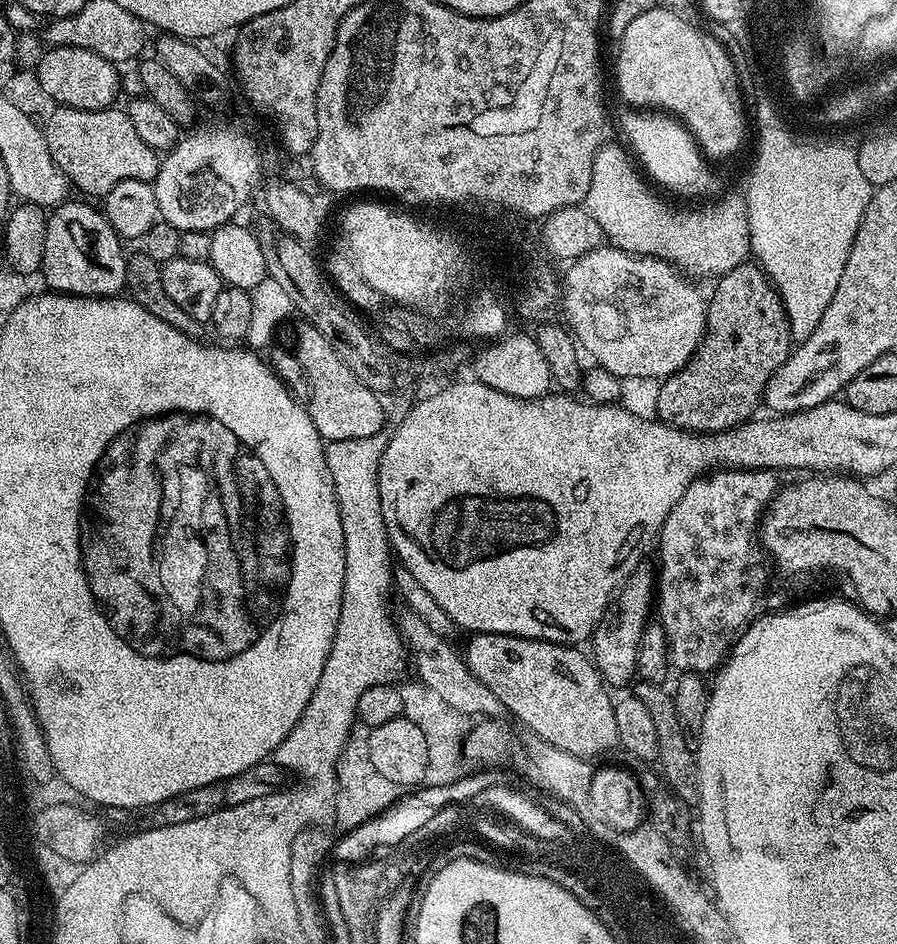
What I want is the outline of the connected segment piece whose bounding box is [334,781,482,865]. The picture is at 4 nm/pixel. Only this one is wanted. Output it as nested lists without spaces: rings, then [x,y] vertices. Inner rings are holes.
[[[452,781],[450,784],[442,786],[424,786],[419,790],[412,790],[409,794],[401,795],[400,799],[386,809],[381,816],[370,818],[362,822],[354,830],[344,832],[335,842],[334,856],[337,856],[341,865],[355,865],[357,862],[366,861],[372,856],[377,848],[396,847],[398,844],[414,835],[420,827],[430,822],[439,811],[448,805],[459,805],[462,801],[480,796],[480,783],[476,781],[465,781],[459,783]],[[420,791],[421,792],[416,792]]]

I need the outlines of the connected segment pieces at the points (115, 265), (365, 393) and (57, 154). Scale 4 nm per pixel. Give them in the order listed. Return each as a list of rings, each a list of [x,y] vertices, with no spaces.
[[[69,198],[63,204],[51,209],[46,226],[46,250],[42,273],[45,282],[53,292],[62,292],[65,296],[120,296],[126,288],[126,262],[128,256],[110,222],[99,207],[91,208],[80,200]]]
[[[311,322],[295,329],[289,352],[276,352],[270,356],[270,363],[277,376],[288,385],[296,401],[310,414],[310,422],[323,429],[324,424],[332,424],[340,432],[341,441],[364,442],[367,436],[376,436],[384,424],[384,408],[380,405],[381,397],[371,392],[368,387],[342,362],[331,339],[319,332]]]
[[[60,106],[55,111],[56,113],[49,118],[48,124],[46,123],[48,146],[52,149],[52,156],[56,159],[57,164],[60,165],[73,185],[81,184],[90,195],[103,198],[107,192],[114,190],[114,186],[118,186],[118,182],[127,180],[155,181],[160,169],[161,153],[152,149],[138,136],[134,122],[130,120],[123,107],[113,106],[87,112]]]

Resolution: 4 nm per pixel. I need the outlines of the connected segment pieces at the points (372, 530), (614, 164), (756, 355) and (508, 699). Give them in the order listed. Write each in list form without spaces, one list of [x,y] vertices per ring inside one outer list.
[[[340,446],[344,448],[325,449],[326,466],[330,466],[330,474],[334,478],[334,494],[338,498],[338,510],[342,518],[342,534],[346,550],[346,574],[342,590],[342,610],[338,618],[338,630],[334,634],[334,642],[330,646],[330,654],[326,658],[326,666],[322,670],[322,678],[318,678],[318,686],[302,714],[302,718],[290,733],[291,740],[282,742],[275,753],[284,764],[292,765],[300,775],[305,777],[302,783],[308,792],[316,792],[316,796],[330,794],[335,797],[336,764],[340,761],[342,750],[348,744],[348,737],[353,735],[352,723],[357,723],[358,698],[370,690],[370,686],[379,684],[396,684],[399,676],[406,668],[406,649],[400,638],[400,630],[394,619],[394,612],[388,609],[388,595],[394,592],[392,570],[394,553],[388,542],[386,522],[382,518],[382,498],[378,494],[378,470],[382,462],[383,447],[364,448],[368,446]]]
[[[611,142],[600,145],[594,158],[586,201],[588,213],[598,222],[598,226],[604,231],[605,241],[611,247],[620,248],[624,252],[633,252],[635,256],[671,257],[672,260],[680,261],[683,268],[708,271],[727,268],[728,264],[734,262],[735,259],[749,255],[752,243],[748,231],[744,229],[744,209],[747,203],[743,195],[727,196],[724,194],[711,202],[689,207],[692,208],[689,212],[683,212],[680,208],[671,208],[663,200],[665,199],[663,195],[652,200],[651,190],[653,189],[649,181],[642,175],[633,157],[623,147],[621,148]]]
[[[743,262],[734,267],[718,282],[718,286],[711,289],[706,300],[708,306],[708,329],[704,332],[702,342],[696,347],[696,352],[688,359],[686,366],[682,366],[672,376],[663,377],[660,389],[658,390],[656,415],[663,424],[668,424],[671,428],[681,428],[684,432],[694,432],[697,434],[707,434],[709,432],[730,432],[740,424],[747,424],[749,420],[757,415],[756,407],[759,409],[762,404],[764,387],[770,382],[770,378],[782,367],[789,358],[794,348],[792,331],[788,325],[788,315],[784,309],[782,298],[776,293],[776,288],[759,264],[755,262]]]
[[[478,632],[471,637],[472,640],[468,644],[468,652],[466,651],[466,659],[468,669],[478,678],[478,682],[482,682],[482,686],[486,686],[490,690],[490,694],[494,694],[494,698],[498,698],[498,702],[502,702],[505,713],[517,716],[522,723],[529,729],[531,735],[540,736],[546,742],[550,742],[554,746],[558,746],[558,750],[566,750],[575,756],[583,756],[585,758],[597,758],[603,752],[608,752],[618,744],[618,726],[614,723],[614,696],[607,692],[606,681],[600,672],[597,671],[595,663],[587,655],[580,653],[581,649],[576,646],[566,644],[555,644],[554,642],[546,642],[545,640],[527,640],[521,636],[507,636],[506,634],[494,634],[493,632]]]

